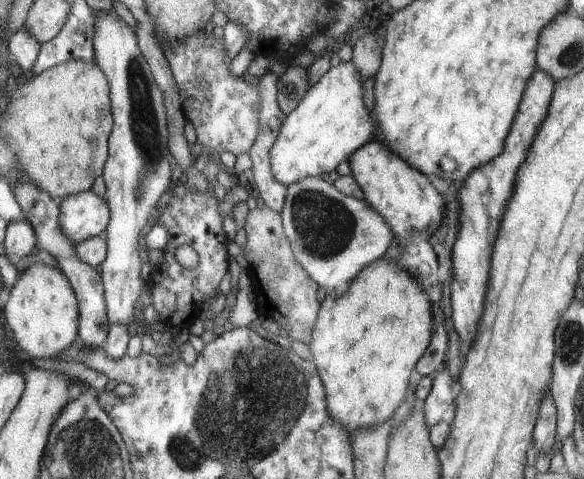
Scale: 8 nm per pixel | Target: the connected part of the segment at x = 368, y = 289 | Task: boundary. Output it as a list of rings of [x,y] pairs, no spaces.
[[[377,258],[363,271],[357,272],[350,282],[349,290],[339,298],[328,296],[323,299],[320,315],[312,329],[312,339],[308,343],[311,362],[316,366],[324,386],[325,408],[328,409],[329,418],[339,422],[349,435],[355,430],[365,431],[365,428],[381,424],[389,418],[391,410],[401,404],[409,374],[432,339],[428,296],[405,270],[396,266],[396,262]]]

